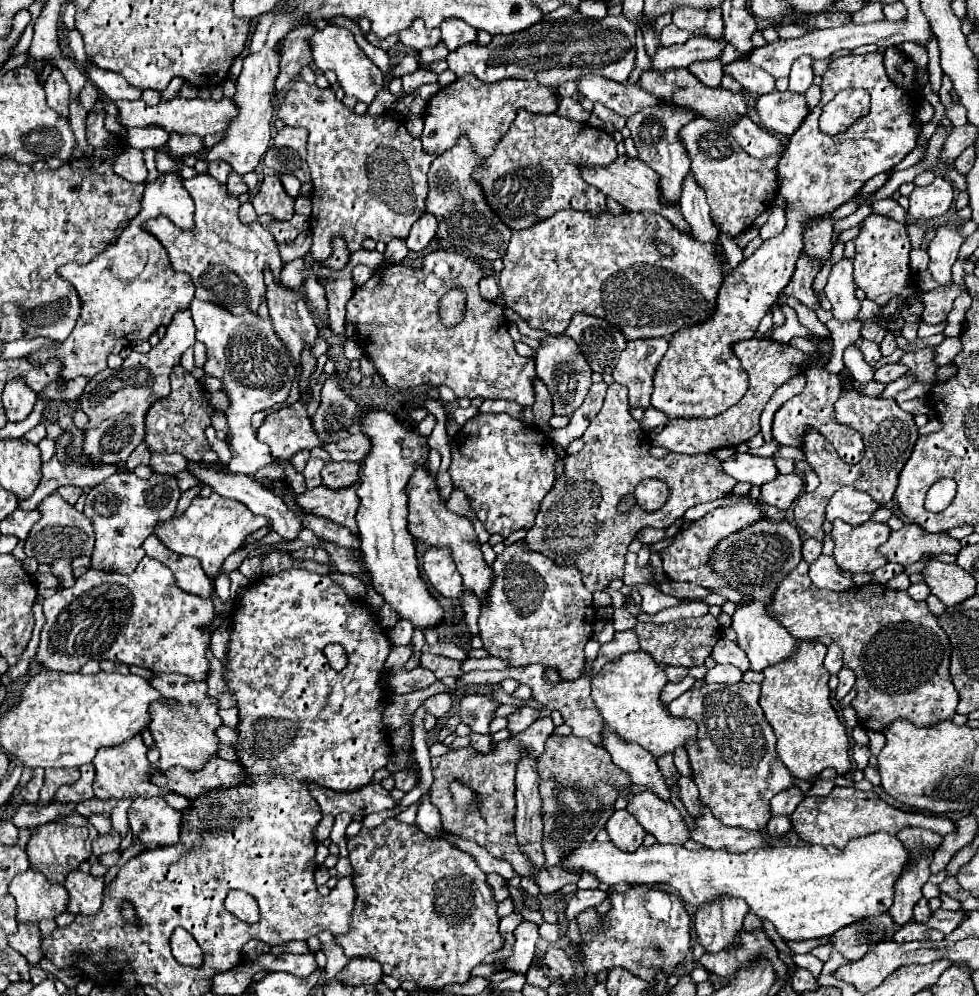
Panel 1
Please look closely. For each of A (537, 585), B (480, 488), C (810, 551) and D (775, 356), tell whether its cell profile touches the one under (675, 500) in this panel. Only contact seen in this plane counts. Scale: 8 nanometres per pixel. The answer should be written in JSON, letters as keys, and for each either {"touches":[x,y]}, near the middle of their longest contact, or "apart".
{"A":{"touches":[560,564]},"B":{"touches":[541,500]},"C":"apart","D":{"touches":[689,454]}}

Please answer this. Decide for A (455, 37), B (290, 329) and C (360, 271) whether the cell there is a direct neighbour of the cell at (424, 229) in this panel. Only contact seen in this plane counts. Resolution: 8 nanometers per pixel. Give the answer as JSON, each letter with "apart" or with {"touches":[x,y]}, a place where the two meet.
{"A":"apart","B":"apart","C":"apart"}

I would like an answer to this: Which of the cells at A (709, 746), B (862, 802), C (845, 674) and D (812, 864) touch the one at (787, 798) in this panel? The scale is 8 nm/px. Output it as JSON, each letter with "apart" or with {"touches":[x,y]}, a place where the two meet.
{"A":{"touches":[775,795]},"B":{"touches":[797,806]},"C":"apart","D":"apart"}

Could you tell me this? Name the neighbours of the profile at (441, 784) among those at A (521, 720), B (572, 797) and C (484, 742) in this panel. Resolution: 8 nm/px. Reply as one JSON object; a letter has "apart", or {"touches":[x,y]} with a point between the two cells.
{"A":{"touches":[525,729]},"B":{"touches":[545,744]},"C":{"touches":[481,751]}}

